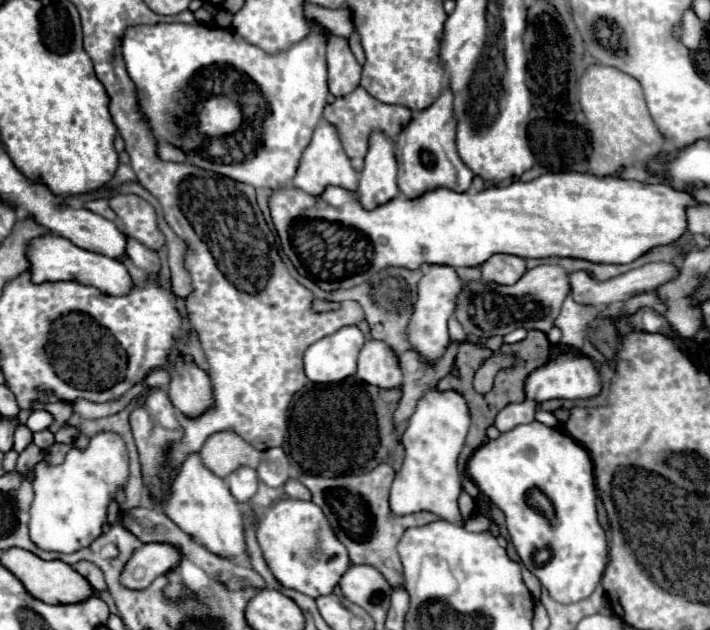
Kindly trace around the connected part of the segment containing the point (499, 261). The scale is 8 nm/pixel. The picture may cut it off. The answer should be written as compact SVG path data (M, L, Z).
M492 255L488 261L482 263L482 277L486 281L494 281L500 285L512 285L522 277L526 271L526 259L516 257L516 255Z

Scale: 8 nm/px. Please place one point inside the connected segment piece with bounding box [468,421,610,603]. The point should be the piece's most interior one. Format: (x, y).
(569, 556)

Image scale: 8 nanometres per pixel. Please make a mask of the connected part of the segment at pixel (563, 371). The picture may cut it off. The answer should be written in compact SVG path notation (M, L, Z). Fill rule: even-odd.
M572 353L560 355L556 361L538 367L526 379L526 397L536 399L538 403L544 403L548 399L582 399L598 393L600 393L600 375L592 365L592 361L584 355L572 355Z

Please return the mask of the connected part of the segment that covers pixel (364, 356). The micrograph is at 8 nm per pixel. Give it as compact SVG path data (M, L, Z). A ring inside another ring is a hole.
M366 341L358 355L356 377L382 389L398 389L402 383L402 371L396 353L384 341Z

